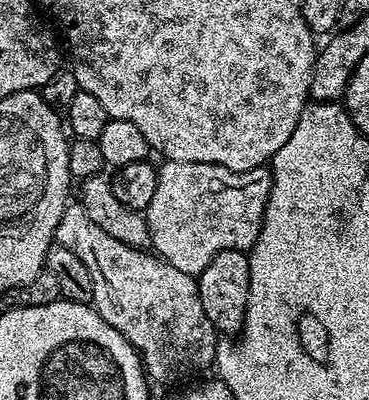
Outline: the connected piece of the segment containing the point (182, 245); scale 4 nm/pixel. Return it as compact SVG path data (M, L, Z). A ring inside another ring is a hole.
M163 160L158 165L156 192L152 203L144 211L150 228L150 245L153 252L167 261L176 271L197 275L212 263L212 259L225 249L248 251L256 243L262 226L262 216L270 194L270 170L263 167L252 171L228 171L212 163L184 163Z

